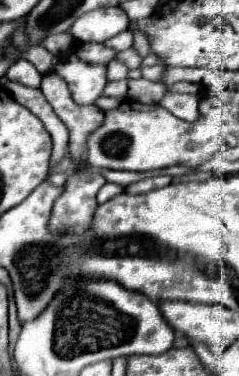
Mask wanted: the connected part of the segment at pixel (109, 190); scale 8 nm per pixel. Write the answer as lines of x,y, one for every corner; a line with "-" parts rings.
107,182
107,184
99,190
99,194
97,194
97,202
103,204
103,202
111,200
115,194
121,194
121,192
123,192
123,186
121,186
121,184
111,184
111,182

